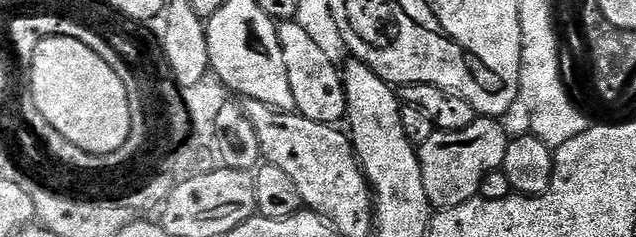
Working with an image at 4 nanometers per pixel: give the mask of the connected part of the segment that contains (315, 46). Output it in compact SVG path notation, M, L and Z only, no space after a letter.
M299 20L278 23L279 43L281 44L281 60L285 60L285 72L289 75L289 88L293 88L295 110L309 120L317 120L328 124L339 124L346 119L345 88L340 67L319 47L319 42L299 23Z

